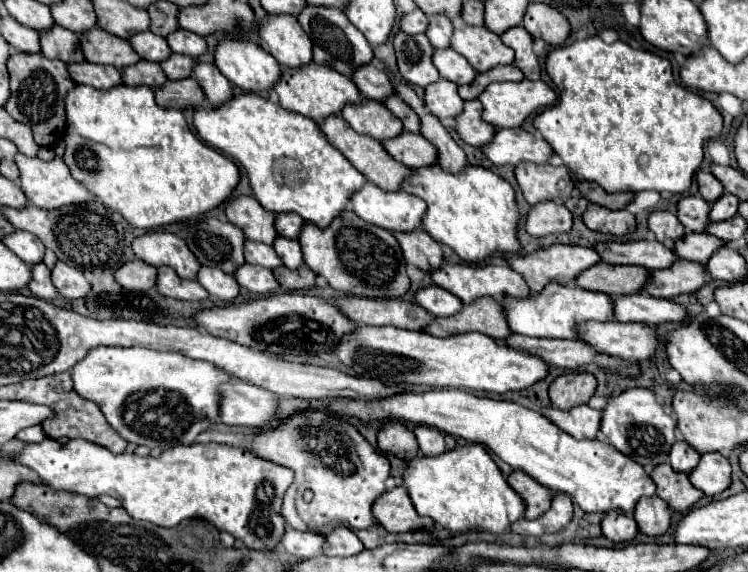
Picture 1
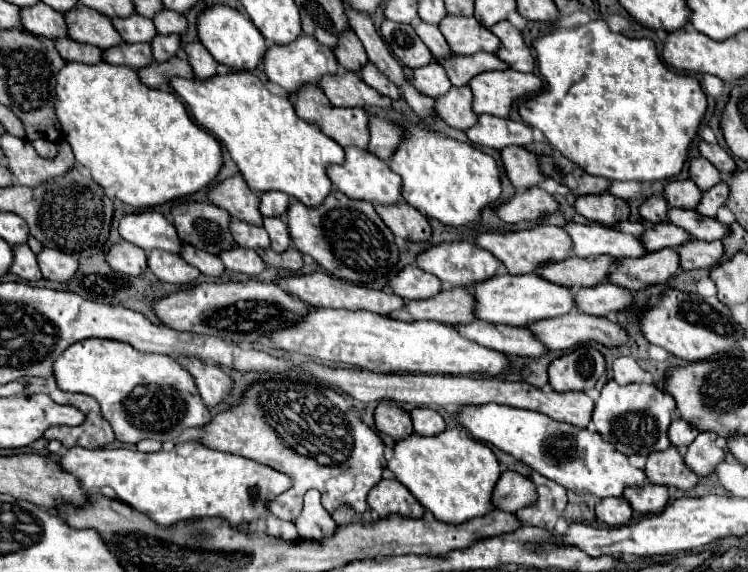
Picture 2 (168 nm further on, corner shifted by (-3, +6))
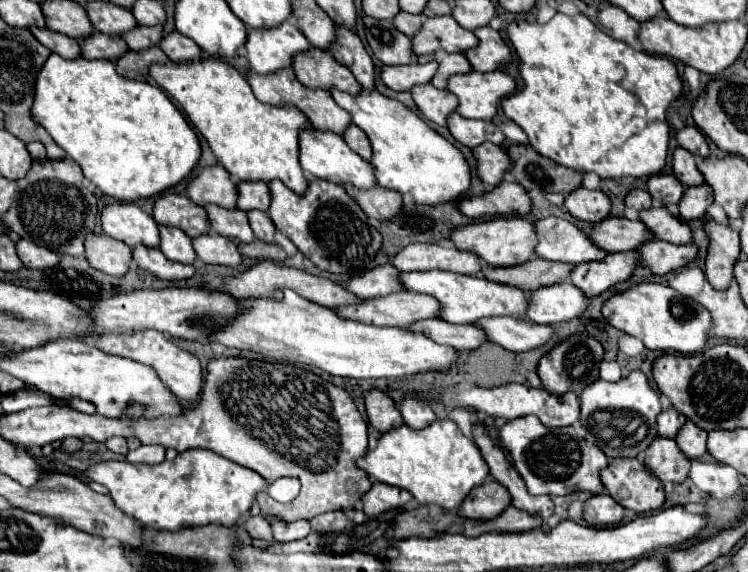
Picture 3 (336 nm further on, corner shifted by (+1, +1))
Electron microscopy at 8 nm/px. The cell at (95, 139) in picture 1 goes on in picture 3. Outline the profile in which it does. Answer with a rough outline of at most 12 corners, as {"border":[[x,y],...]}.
{"border":[[105,59],[45,61],[31,115],[121,203],[161,195],[199,137]]}

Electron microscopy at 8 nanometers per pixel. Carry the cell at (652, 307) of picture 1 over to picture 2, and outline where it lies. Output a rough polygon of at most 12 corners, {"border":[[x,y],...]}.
{"border":[[609,282],[573,292],[579,312],[615,316],[633,304]]}

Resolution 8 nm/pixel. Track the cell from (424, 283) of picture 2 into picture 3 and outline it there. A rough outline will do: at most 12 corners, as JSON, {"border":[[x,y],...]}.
{"border":[[381,265],[353,277],[347,289],[363,299],[403,291],[401,273]]}

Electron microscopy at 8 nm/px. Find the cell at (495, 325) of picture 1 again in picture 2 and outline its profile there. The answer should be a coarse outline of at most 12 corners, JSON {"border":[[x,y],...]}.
{"border":[[467,288],[441,290],[433,298],[409,300],[387,314],[393,320],[473,320]]}

